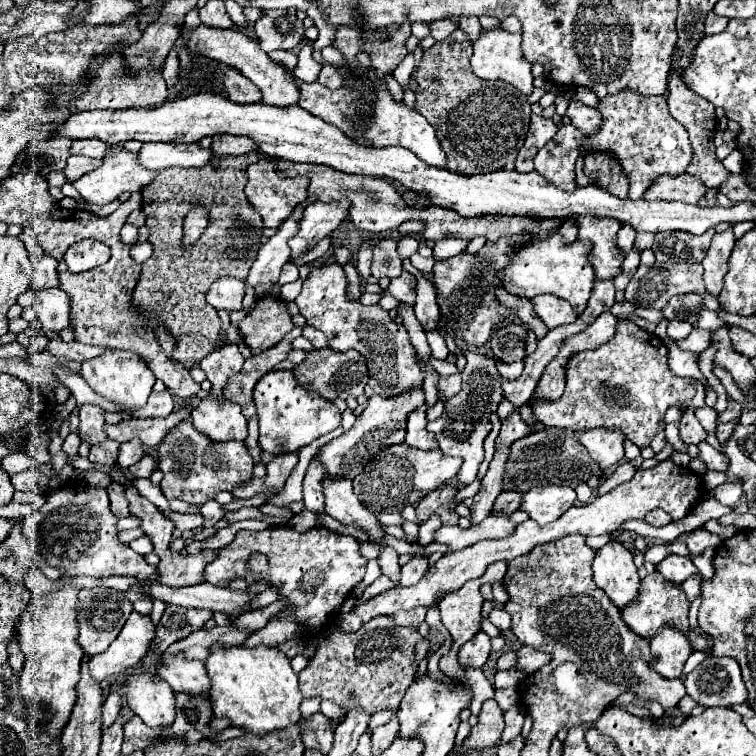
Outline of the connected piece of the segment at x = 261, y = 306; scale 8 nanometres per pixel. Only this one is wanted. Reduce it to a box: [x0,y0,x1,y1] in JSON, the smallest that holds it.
[240,296,294,354]

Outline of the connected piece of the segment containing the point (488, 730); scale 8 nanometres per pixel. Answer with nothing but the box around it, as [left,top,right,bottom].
[462,700,504,750]

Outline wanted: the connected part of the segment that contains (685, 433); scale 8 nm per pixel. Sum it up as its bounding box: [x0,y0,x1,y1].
[680,412,708,446]

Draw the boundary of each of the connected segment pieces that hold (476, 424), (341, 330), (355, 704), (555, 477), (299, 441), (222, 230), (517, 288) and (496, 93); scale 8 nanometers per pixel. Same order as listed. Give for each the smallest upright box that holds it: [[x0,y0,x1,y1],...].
[[428,346,504,486],[294,264,424,398],[298,616,422,714],[502,428,602,492],[254,370,340,454],[132,150,264,368],[498,232,594,314],[416,30,530,174]]

